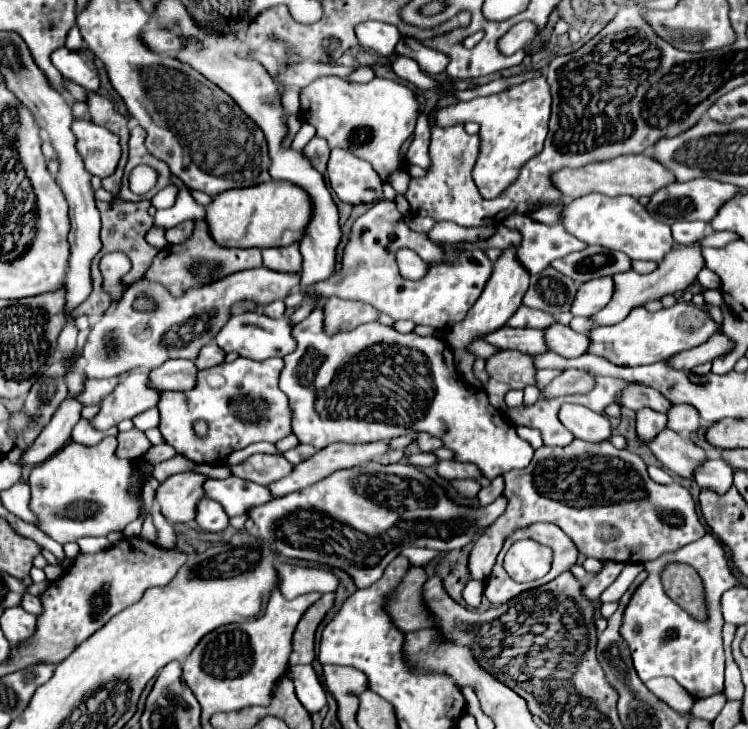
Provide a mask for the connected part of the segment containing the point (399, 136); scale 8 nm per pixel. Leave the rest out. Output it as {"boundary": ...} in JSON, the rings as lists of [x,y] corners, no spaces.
{"boundary":[[[322,76],[300,90],[299,101],[302,118],[316,128],[316,136],[324,138],[330,148],[348,150],[354,156],[370,162],[384,182],[388,172],[402,166],[402,160],[398,158],[400,146],[412,136],[416,126],[416,94],[408,86],[384,78],[358,84],[340,76]]]}

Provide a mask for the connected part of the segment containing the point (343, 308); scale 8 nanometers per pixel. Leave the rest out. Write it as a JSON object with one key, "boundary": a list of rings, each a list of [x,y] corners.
{"boundary":[[[328,298],[324,302],[324,332],[334,336],[338,332],[348,332],[360,324],[374,322],[378,310],[364,302],[348,302],[342,298]]]}

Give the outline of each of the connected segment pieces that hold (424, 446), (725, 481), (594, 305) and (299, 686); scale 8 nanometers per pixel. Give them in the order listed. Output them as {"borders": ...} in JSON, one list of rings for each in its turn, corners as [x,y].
{"borders":[[[[420,432],[420,434],[416,436],[416,444],[418,444],[418,448],[420,448],[422,452],[432,452],[432,450],[436,450],[436,448],[442,446],[440,440],[436,440],[434,436],[428,436],[426,432]]],[[[710,460],[696,470],[694,480],[700,488],[726,494],[728,488],[732,488],[732,468],[724,460]]],[[[608,276],[600,280],[592,280],[588,284],[580,284],[570,312],[574,316],[588,316],[588,318],[594,316],[610,302],[612,290],[614,290],[614,282]]],[[[292,666],[288,668],[288,676],[296,686],[298,700],[308,712],[318,712],[326,704],[326,692],[316,680],[312,666]]]]}

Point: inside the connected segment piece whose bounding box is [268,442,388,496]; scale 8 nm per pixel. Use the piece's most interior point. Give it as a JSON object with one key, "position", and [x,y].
{"position":[324,462]}

